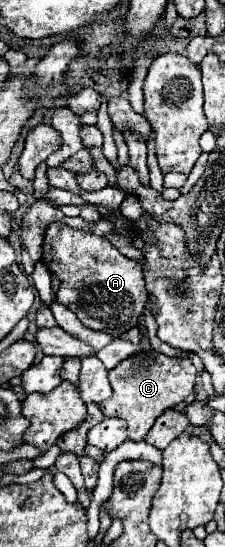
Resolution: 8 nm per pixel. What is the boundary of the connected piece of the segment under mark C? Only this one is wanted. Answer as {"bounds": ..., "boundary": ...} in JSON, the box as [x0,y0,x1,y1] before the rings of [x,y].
{"bounds":[101,349,197,441],"boundary":[[[143,349],[129,359],[123,359],[109,371],[109,381],[113,387],[111,399],[101,403],[101,411],[105,417],[119,417],[127,421],[127,439],[143,441],[143,437],[153,427],[155,419],[165,411],[179,403],[183,403],[195,389],[197,369],[191,359],[167,357],[155,349]]]}

